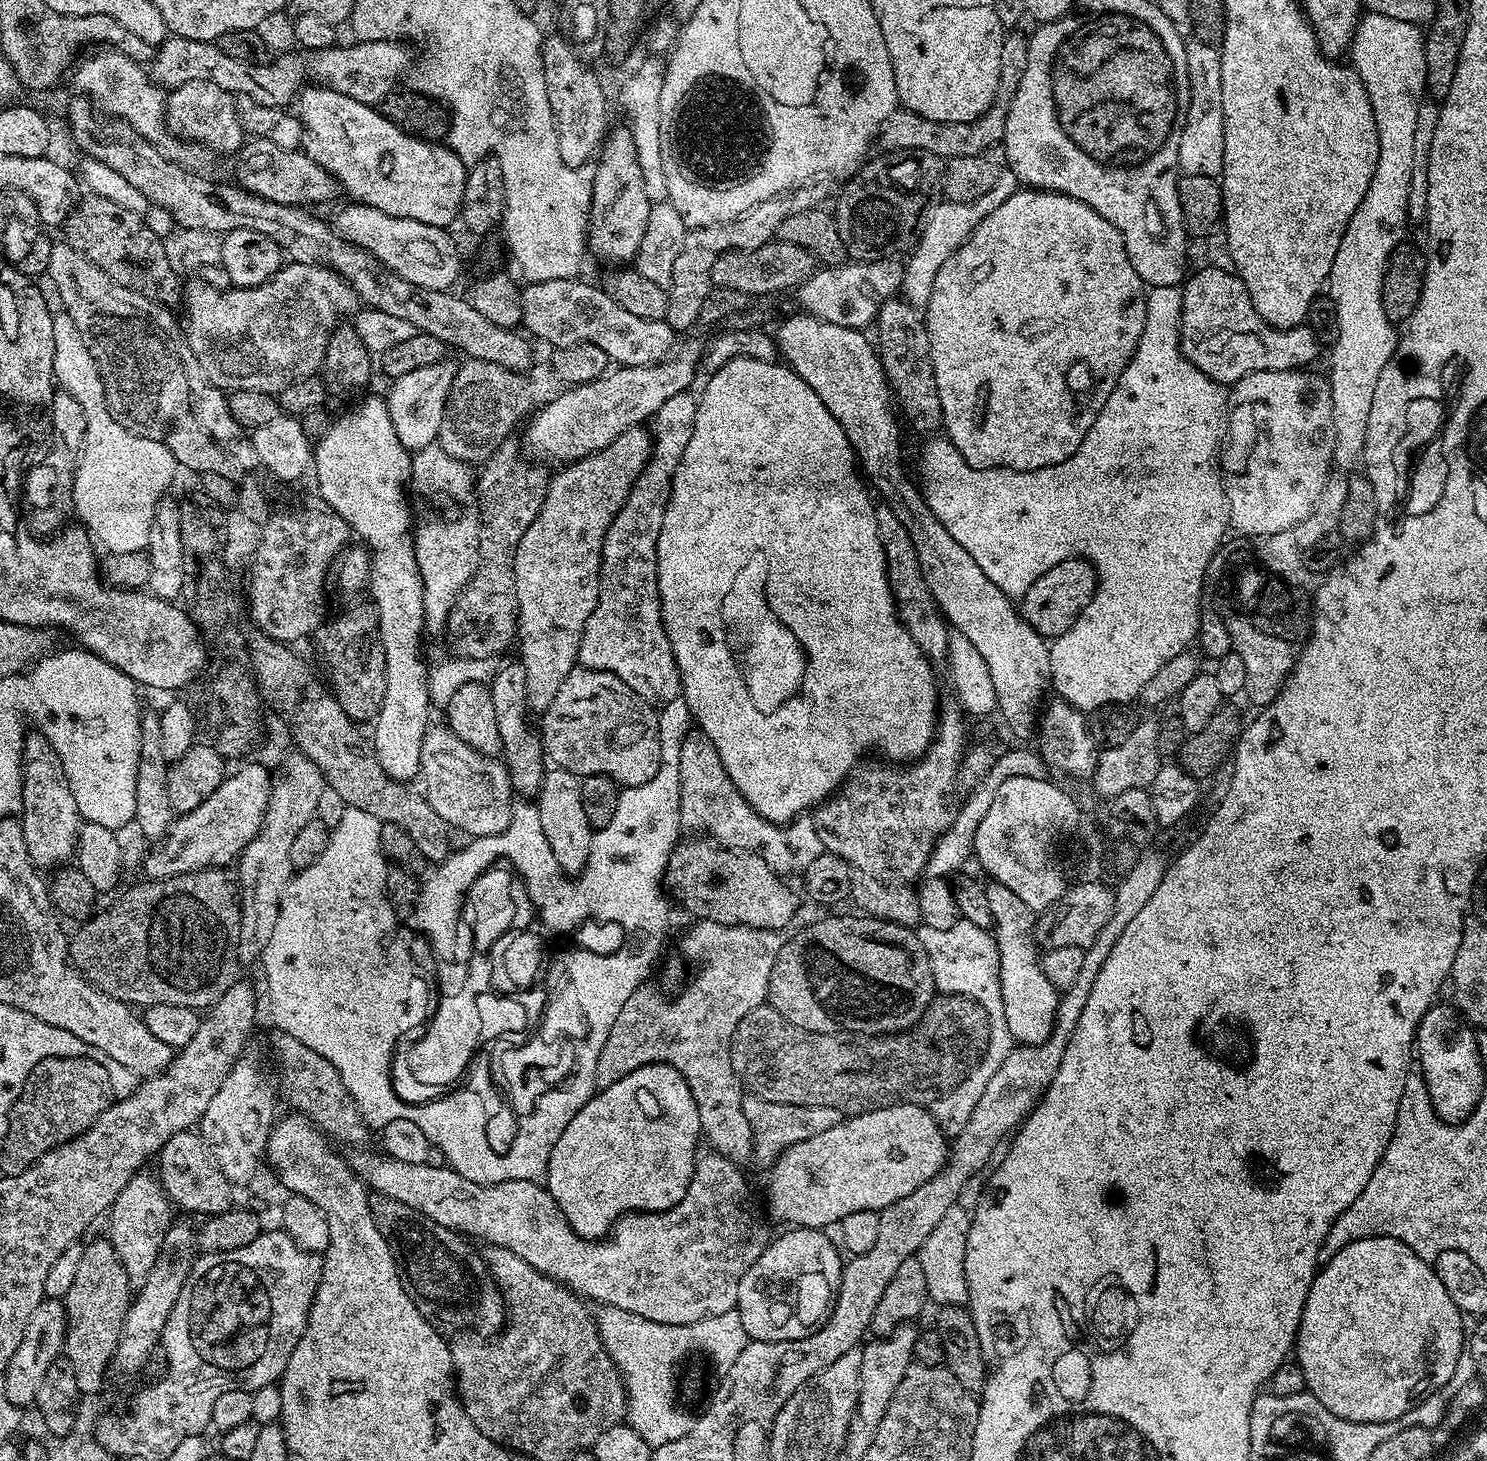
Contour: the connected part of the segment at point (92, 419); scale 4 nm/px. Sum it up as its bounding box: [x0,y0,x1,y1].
[72,396,178,554]

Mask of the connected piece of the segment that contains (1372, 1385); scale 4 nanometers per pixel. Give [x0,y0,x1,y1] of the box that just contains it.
[1294,1236,1466,1422]

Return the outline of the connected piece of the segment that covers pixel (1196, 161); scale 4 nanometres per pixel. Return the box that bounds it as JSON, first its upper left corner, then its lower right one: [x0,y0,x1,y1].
[1178,38,1224,177]

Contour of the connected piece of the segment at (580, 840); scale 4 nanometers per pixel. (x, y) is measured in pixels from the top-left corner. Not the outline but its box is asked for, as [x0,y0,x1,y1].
[534,766,594,874]

